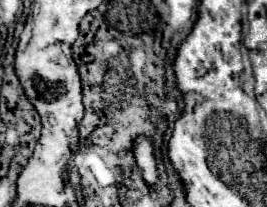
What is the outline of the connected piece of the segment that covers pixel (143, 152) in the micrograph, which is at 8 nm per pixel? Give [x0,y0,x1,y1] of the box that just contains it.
[135,135,157,187]

